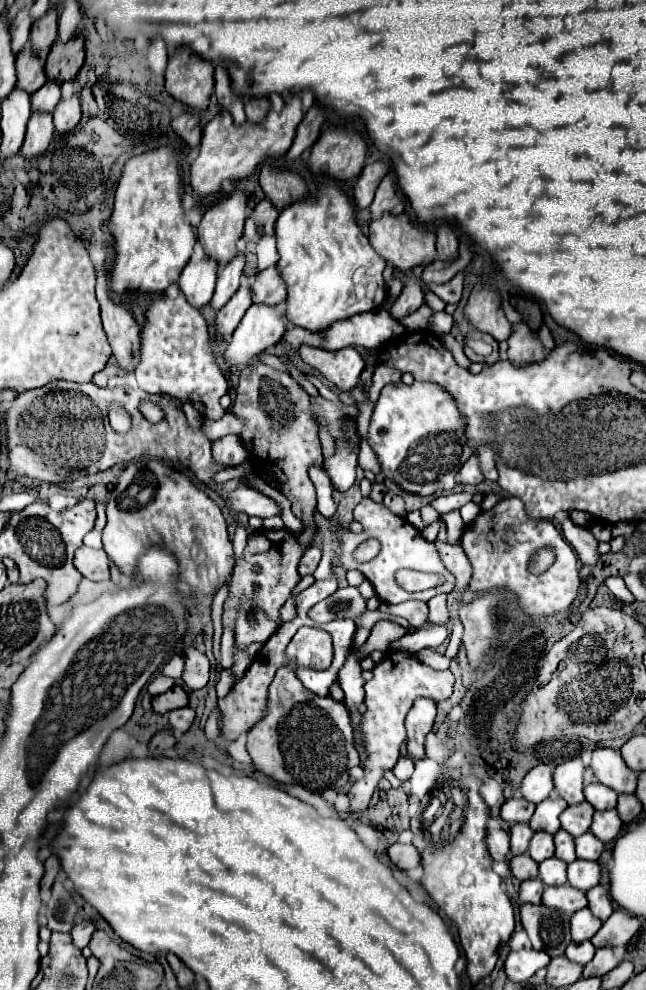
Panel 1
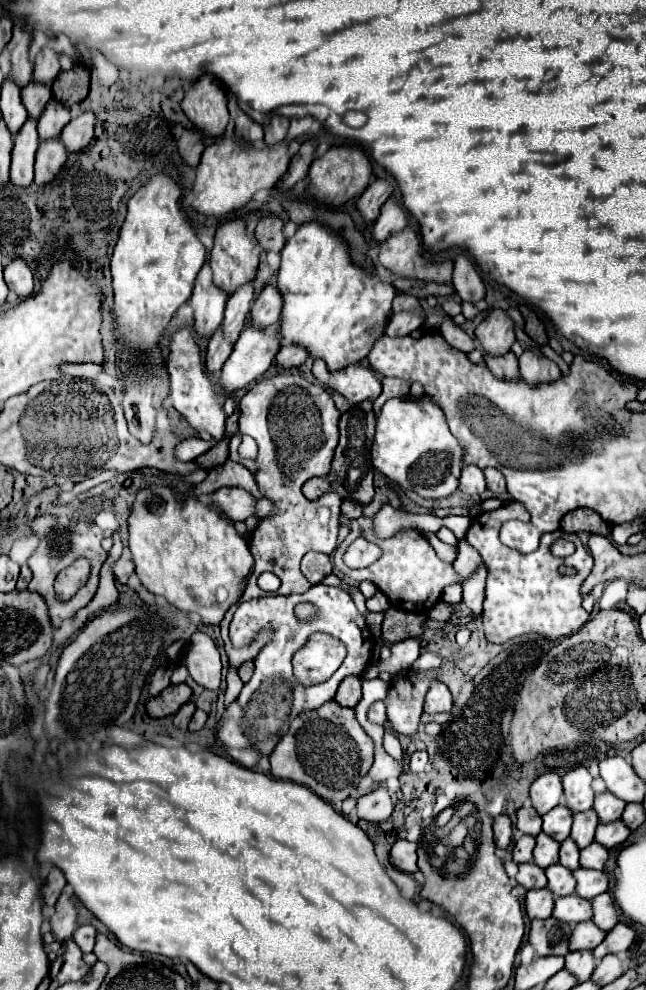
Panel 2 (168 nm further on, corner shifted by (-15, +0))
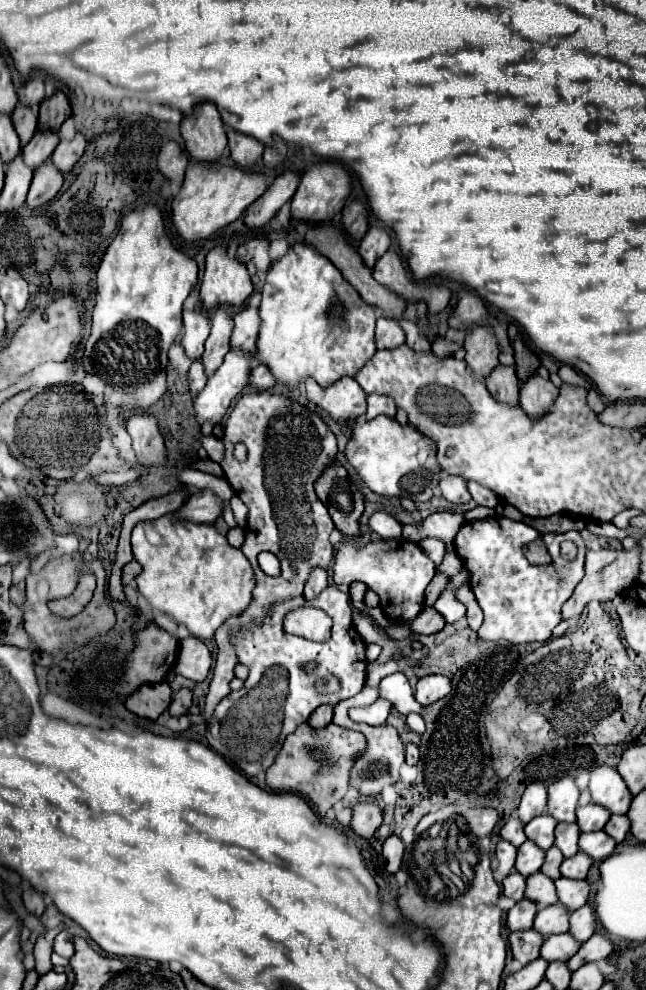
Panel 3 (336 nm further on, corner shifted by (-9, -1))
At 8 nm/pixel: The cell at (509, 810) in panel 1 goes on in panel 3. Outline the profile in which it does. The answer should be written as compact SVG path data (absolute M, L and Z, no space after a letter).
M516 814L510 816L510 820L502 826L500 830L500 838L514 844L516 848L520 848L526 842L526 834L524 834L524 824L518 820Z

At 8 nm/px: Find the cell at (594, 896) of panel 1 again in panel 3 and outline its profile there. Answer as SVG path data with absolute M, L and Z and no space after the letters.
M586 904L578 910L574 910L570 914L570 930L568 930L574 940L578 940L580 944L586 942L594 932L596 932L596 918L594 918L594 910Z

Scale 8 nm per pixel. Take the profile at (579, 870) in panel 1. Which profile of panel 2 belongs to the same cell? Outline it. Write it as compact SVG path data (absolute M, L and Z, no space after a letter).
M576 869L574 877L578 881L576 885L576 895L584 899L594 899L596 895L608 891L608 875L598 869Z

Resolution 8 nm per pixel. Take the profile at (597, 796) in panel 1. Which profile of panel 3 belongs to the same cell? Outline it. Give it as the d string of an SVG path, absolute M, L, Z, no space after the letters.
M586 804L576 810L576 824L580 832L598 832L608 822L610 812L598 804Z

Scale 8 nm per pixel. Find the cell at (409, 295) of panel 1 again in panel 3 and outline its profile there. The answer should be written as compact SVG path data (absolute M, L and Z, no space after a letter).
M384 316L376 320L376 348L378 350L402 346L404 340L406 340L404 330L398 326L396 320L390 320Z

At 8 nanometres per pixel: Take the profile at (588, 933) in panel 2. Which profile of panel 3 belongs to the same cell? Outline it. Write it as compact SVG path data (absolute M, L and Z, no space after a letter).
M568 932L566 934L558 934L558 936L550 936L544 940L540 956L546 962L568 962L568 958L572 958L580 948L580 942L576 942Z

